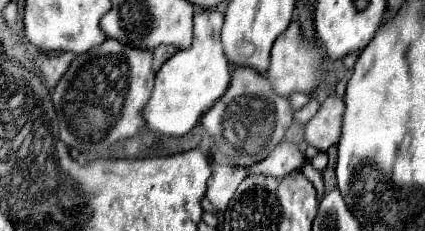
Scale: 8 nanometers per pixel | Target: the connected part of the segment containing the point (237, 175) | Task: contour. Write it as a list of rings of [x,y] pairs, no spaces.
[[[213,164],[213,174],[207,182],[207,198],[219,210],[225,212],[229,200],[233,198],[237,186],[247,176],[245,168],[229,166],[229,164]]]

